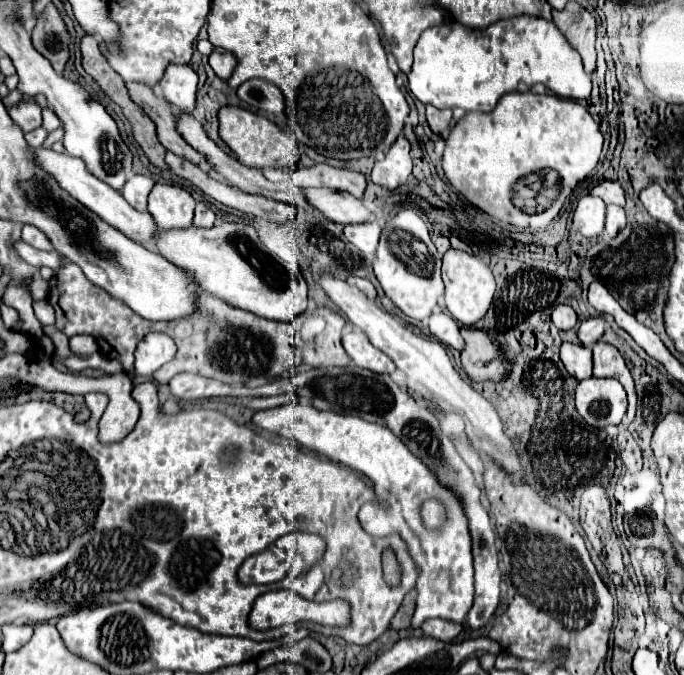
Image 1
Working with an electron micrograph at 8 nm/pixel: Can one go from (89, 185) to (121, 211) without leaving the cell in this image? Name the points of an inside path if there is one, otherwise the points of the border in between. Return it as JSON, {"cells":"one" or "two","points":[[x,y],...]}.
{"cells":"one","points":[[107,193]]}

